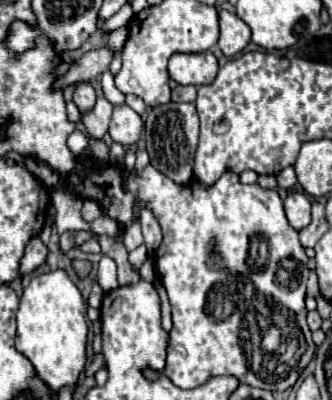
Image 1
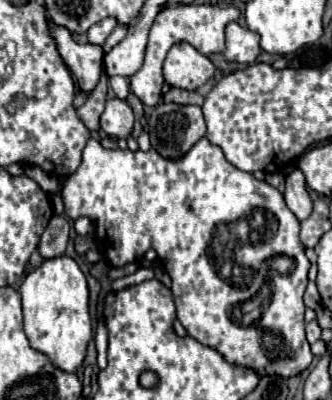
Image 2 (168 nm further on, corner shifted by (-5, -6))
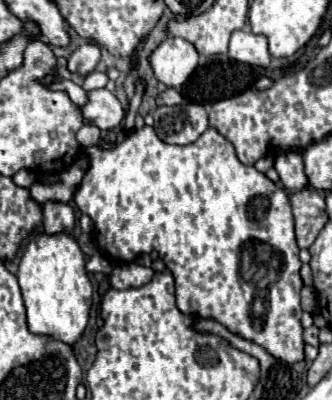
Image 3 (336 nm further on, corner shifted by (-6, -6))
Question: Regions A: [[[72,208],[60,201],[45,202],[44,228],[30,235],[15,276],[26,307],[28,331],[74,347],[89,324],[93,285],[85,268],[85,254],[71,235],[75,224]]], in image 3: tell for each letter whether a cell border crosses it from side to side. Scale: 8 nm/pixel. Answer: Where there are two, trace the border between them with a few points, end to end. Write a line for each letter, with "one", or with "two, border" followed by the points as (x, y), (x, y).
A: two, border (41, 231), (47, 233), (70, 233)

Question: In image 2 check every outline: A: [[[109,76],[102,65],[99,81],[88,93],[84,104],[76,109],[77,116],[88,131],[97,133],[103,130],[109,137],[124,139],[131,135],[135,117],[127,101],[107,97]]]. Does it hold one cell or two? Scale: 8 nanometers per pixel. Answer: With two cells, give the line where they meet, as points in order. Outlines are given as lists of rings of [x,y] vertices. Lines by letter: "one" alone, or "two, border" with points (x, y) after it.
A: two, border (107, 98), (99, 116), (100, 128)

